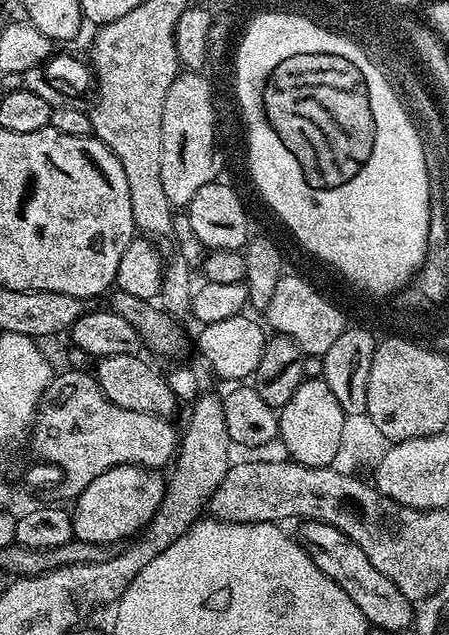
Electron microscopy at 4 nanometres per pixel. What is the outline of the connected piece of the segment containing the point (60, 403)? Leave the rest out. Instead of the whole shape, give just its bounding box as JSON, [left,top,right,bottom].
[30,370,178,500]

